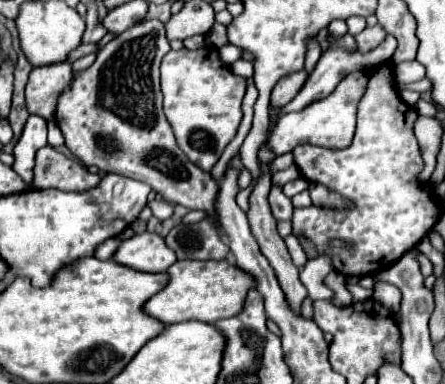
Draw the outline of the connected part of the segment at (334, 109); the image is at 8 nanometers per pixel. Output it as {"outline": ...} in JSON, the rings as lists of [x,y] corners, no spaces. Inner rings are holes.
{"outline":[[[351,73],[337,85],[337,89],[329,97],[311,103],[303,111],[283,115],[283,119],[279,119],[273,125],[265,147],[271,149],[271,153],[275,153],[275,155],[293,151],[297,145],[303,145],[303,143],[311,143],[311,145],[319,145],[319,147],[327,147],[327,149],[347,147],[355,133],[355,107],[357,107],[359,97],[365,91],[365,83],[367,83],[365,73]]]}

